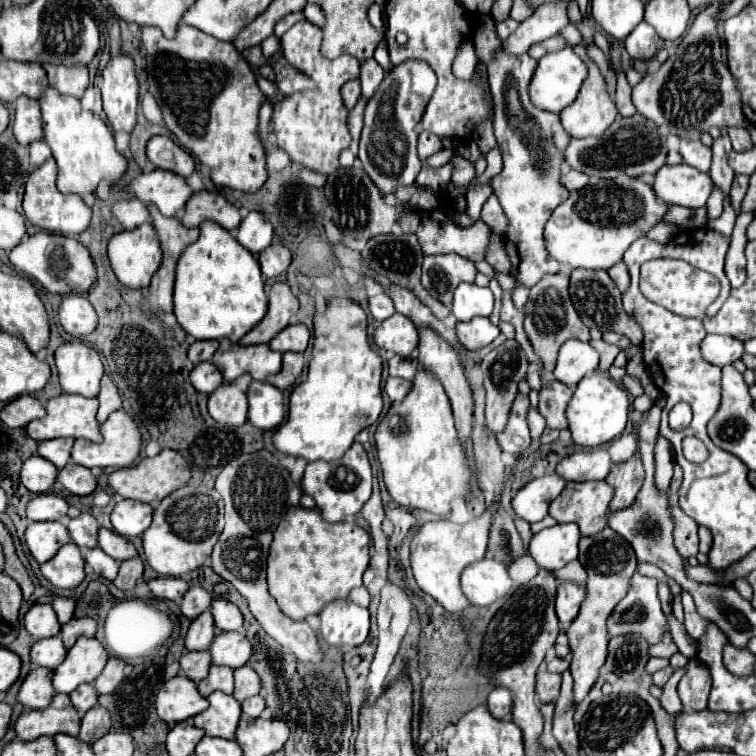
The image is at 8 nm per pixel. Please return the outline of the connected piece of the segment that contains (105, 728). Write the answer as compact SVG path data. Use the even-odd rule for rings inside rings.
M95 706L81 720L79 740L87 742L87 744L93 744L101 736L105 736L109 732L109 728L111 728L109 712L105 712L105 708L101 708L101 706Z

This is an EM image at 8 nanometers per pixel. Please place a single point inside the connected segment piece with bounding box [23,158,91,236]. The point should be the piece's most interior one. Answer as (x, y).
(44, 205)

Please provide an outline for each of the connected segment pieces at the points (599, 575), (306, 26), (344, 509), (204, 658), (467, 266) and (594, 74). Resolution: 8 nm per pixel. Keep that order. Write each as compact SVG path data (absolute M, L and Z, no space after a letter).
M605 528L603 532L595 536L583 536L581 538L581 554L579 562L587 570L587 600L581 604L581 610L573 624L567 628L569 646L571 646L571 674L573 674L573 702L575 706L583 702L583 698L589 694L591 686L595 684L599 670L607 656L607 626L605 620L617 606L617 602L625 596L629 590L629 580L637 570L637 560L633 548L611 528Z
M301 20L297 24L293 24L283 36L281 36L281 50L283 50L283 56L285 60L297 68L301 74L309 76L311 80L315 80L317 84L317 90L303 90L303 92L295 92L291 96L285 96L281 98L275 108L273 108L273 116L271 116L271 122L273 122L273 132L277 136L277 146L289 154L291 162L295 164L301 164L313 172L319 172L319 174L333 174L337 168L339 168L339 154L341 150L349 148L351 144L351 134L347 130L347 110L343 106L343 100L341 100L341 86L349 80L355 80L360 75L360 63L353 56L339 56L335 60L327 60L321 56L319 52L319 46L321 46L321 28L309 24L307 20Z
M355 442L349 448L349 452L345 452L345 456L337 462L317 460L307 464L307 470L301 480L303 492L317 502L317 508L329 522L345 522L347 518L353 518L357 512L361 512L361 508L371 496L371 486L373 486L371 464L359 442Z
M185 652L179 664L181 664L181 674L191 678L193 682L201 682L209 672L211 656L209 652Z
M457 254L425 256L423 260L423 288L447 308L455 288L461 282L473 282L475 274L475 264Z
M581 44L575 46L575 52L589 64L589 76L585 78L581 90L579 90L579 96L575 98L575 102L571 106L567 106L565 110L561 110L559 118L561 118L561 124L565 128L565 132L573 138L587 138L587 136L603 136L603 132L613 124L613 120L619 116L617 112L617 106L615 102L611 100L609 92L607 92L607 84L605 84L605 78L601 76L599 68L587 58L585 54L585 48Z

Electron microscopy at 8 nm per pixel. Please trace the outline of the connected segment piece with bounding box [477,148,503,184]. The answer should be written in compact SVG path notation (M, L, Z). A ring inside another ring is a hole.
M494 148L489 150L489 154L485 156L487 161L487 167L485 172L481 174L479 180L481 180L481 184L489 183L489 178L493 178L495 174L499 174L501 172L501 168L503 168L503 160L501 160L501 152L499 152L498 148Z

